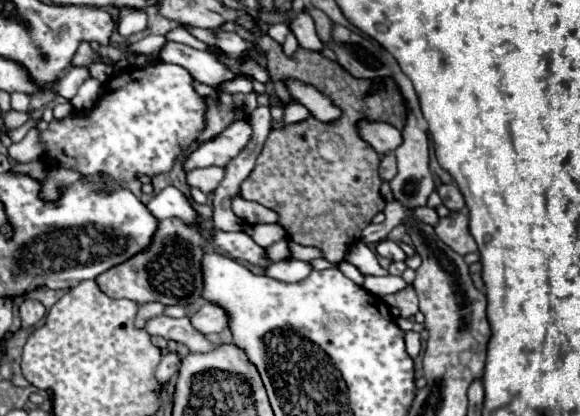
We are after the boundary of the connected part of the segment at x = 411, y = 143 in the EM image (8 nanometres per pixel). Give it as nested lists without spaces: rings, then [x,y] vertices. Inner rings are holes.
[[[412,112],[408,114],[408,122],[406,128],[402,130],[402,138],[404,142],[394,150],[394,156],[398,160],[398,174],[390,182],[390,188],[396,202],[404,204],[408,210],[416,210],[420,206],[426,206],[428,196],[434,192],[434,178],[428,168],[428,134],[418,128]]]

